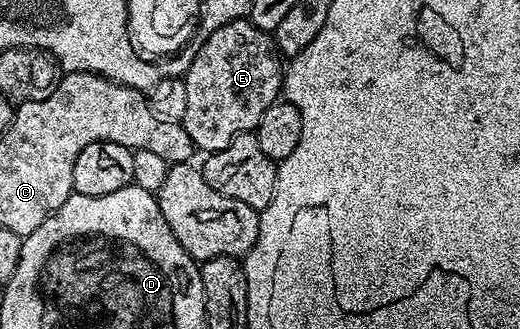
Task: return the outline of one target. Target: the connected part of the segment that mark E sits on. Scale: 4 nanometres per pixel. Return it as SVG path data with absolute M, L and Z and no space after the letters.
M246 18L224 24L201 39L184 75L188 108L184 108L181 121L188 136L192 136L195 151L228 148L236 136L257 131L260 116L282 94L284 62L282 66L281 60L273 37Z

